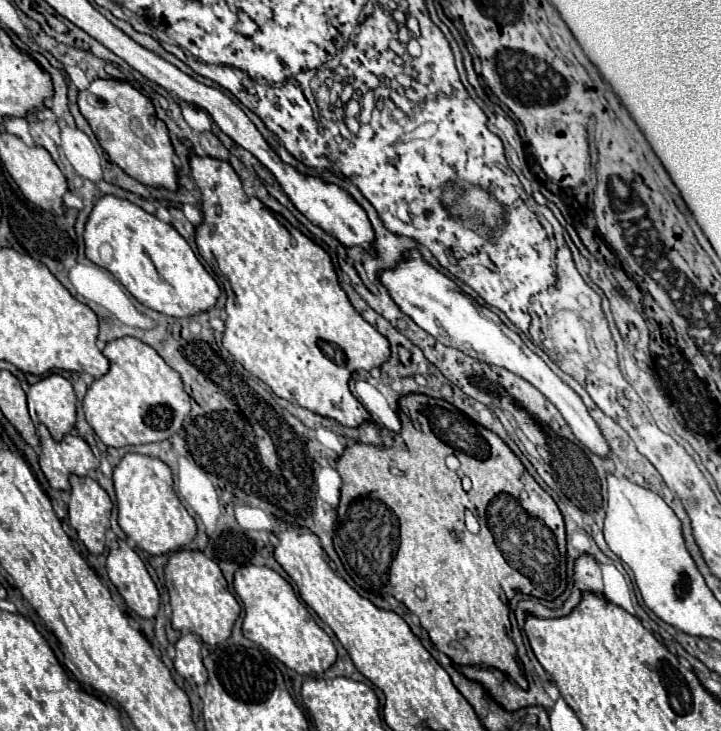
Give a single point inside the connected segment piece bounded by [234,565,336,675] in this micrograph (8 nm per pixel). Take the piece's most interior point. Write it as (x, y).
(273, 617)

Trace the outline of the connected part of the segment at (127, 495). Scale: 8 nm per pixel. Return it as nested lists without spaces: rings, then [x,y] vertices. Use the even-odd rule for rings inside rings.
[[[128,453],[114,469],[118,525],[138,549],[150,555],[178,551],[196,537],[196,521],[180,503],[172,485],[174,481],[170,467],[156,457]]]

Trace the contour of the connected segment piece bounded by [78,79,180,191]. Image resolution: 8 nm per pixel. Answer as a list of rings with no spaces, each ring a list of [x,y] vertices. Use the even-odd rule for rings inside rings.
[[[94,79],[88,89],[78,95],[80,113],[90,123],[98,143],[110,155],[110,159],[136,181],[146,187],[164,187],[178,191],[178,169],[174,165],[174,147],[168,135],[168,127],[156,117],[154,103],[120,79]]]

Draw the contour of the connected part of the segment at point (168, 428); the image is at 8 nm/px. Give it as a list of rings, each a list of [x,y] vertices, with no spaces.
[[[122,337],[110,341],[102,353],[110,361],[110,371],[88,387],[88,393],[82,403],[86,421],[102,439],[102,443],[110,447],[142,445],[142,443],[170,439],[176,431],[180,431],[182,421],[190,413],[190,395],[184,391],[184,383],[180,375],[172,367],[168,367],[168,363],[164,363],[158,351],[136,337]]]

